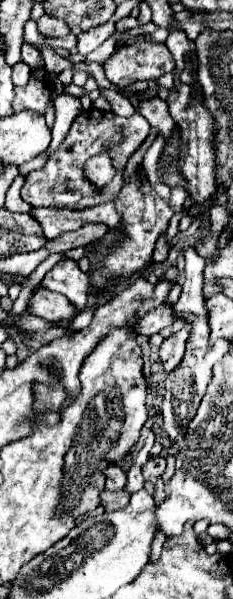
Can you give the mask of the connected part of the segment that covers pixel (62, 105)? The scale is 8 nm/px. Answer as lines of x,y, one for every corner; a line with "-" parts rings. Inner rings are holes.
61,94
54,100
55,123
51,130
52,141
49,152
54,152
64,140
73,120
83,112
80,99
68,94

